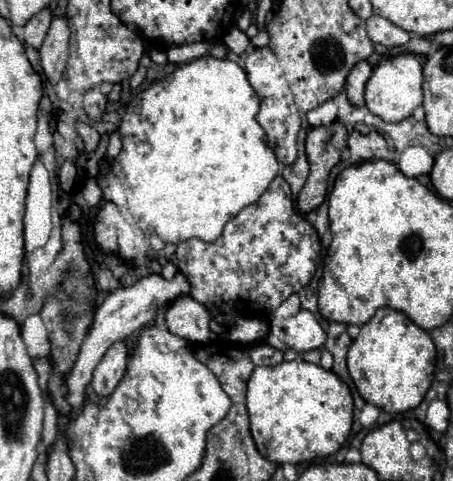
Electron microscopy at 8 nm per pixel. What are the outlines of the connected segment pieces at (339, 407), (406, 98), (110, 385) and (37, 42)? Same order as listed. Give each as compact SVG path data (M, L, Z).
M282 361L272 367L256 367L248 381L246 403L258 451L278 465L296 465L333 455L351 435L354 405L348 385L334 371L308 361Z
M404 53L398 57L386 59L380 65L376 65L372 77L366 83L366 93L364 93L366 107L374 115L382 117L384 121L390 121L390 123L402 121L410 117L418 105L422 105L422 81L424 81L422 65L414 53Z
M116 341L106 351L92 377L92 389L96 391L96 395L108 397L116 389L116 385L122 381L126 373L128 355L129 349L124 341Z
M42 9L38 15L34 15L34 17L24 25L24 41L26 41L26 45L32 45L34 49L40 49L46 33L48 33L50 21L52 21L50 9Z

